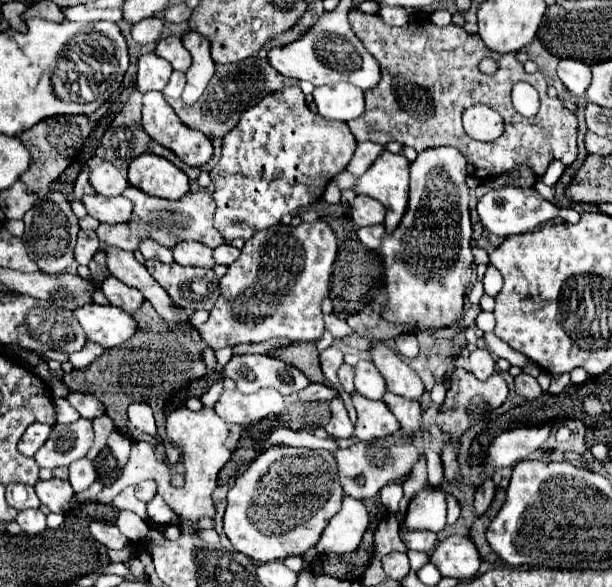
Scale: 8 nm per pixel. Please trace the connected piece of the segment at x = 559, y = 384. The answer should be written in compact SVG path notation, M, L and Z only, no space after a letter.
M558 374L558 376L552 376L552 382L550 382L550 388L548 388L548 394L552 396L558 396L566 390L566 386L570 384L570 374Z

